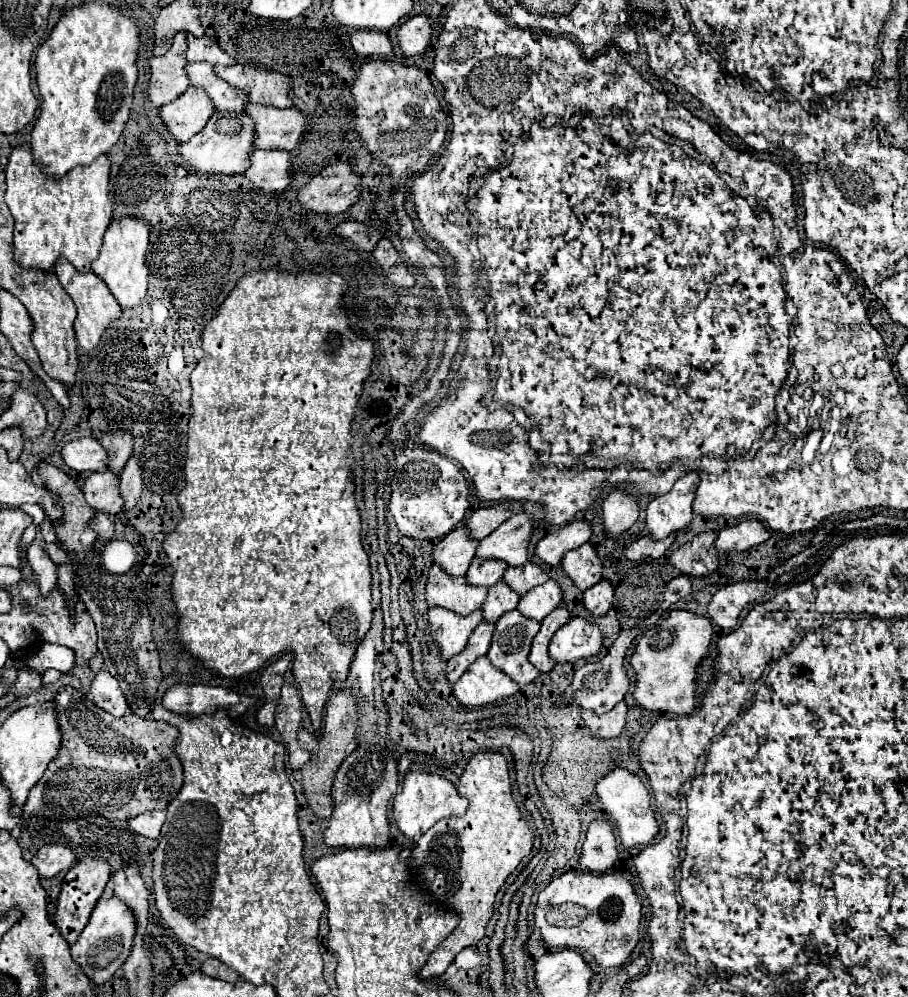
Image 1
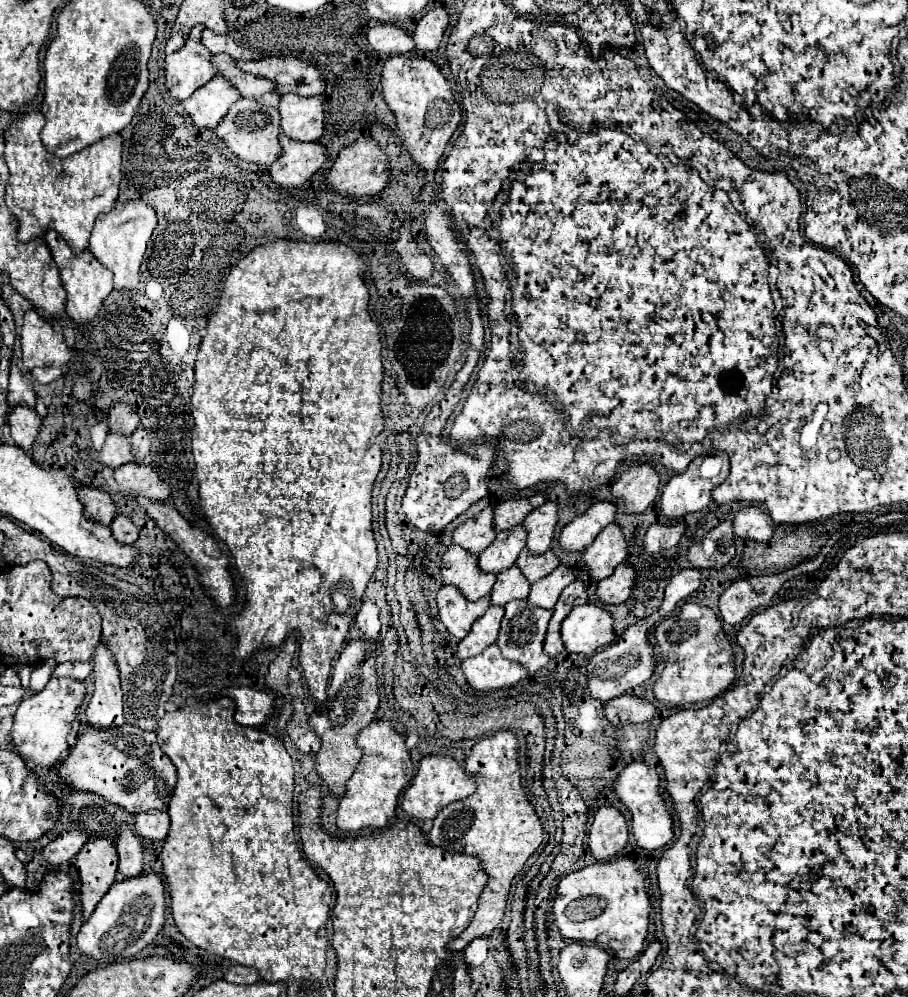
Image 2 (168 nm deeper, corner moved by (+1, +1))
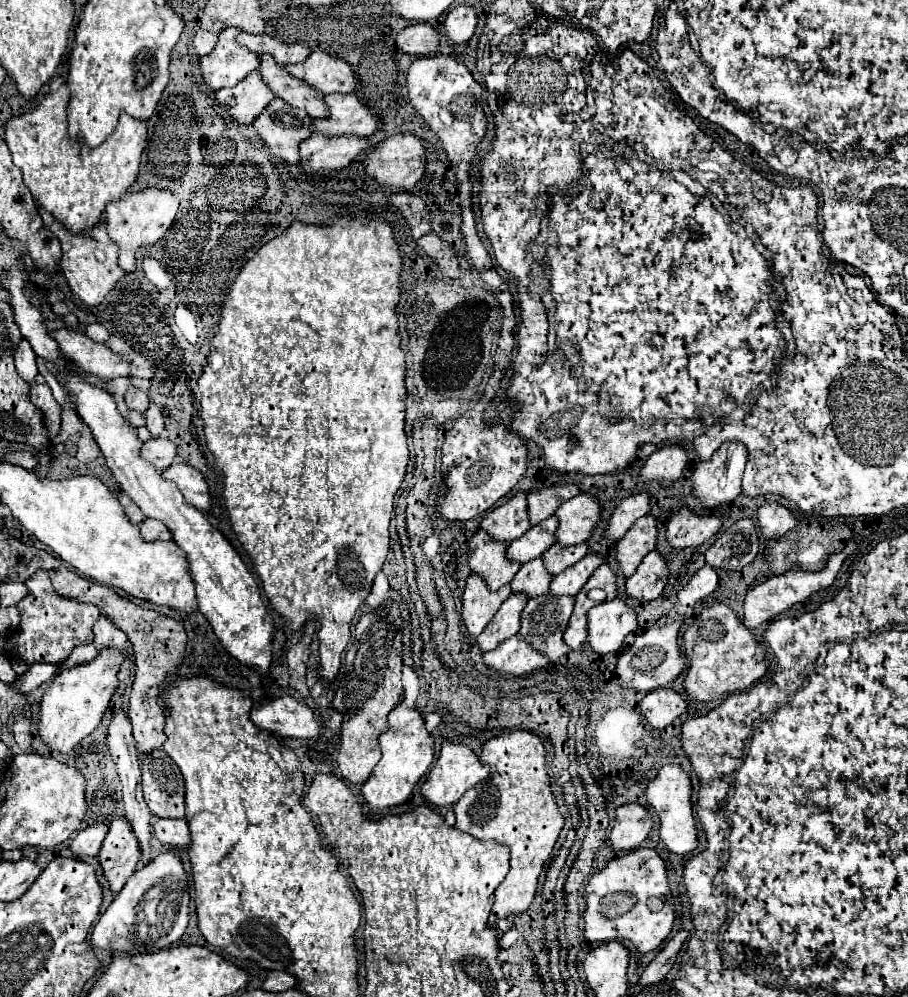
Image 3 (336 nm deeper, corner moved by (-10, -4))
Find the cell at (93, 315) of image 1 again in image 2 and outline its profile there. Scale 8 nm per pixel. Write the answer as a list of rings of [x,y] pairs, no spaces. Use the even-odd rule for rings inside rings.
[[[48,230],[44,234],[44,240],[48,242],[48,246],[52,250],[52,258],[58,264],[58,270],[60,270],[62,286],[66,290],[66,312],[68,312],[68,316],[76,322],[92,320],[96,316],[96,312],[100,310],[104,298],[112,290],[112,272],[106,266],[102,266],[96,260],[96,256],[92,256],[92,252],[88,248],[80,254],[72,254],[72,248],[66,244],[66,240],[62,240],[58,236],[58,232]]]

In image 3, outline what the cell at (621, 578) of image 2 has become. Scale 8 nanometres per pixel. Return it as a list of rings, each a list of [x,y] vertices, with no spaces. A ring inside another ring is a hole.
[[[651,551],[649,555],[645,555],[637,571],[627,579],[625,583],[627,597],[637,599],[641,603],[653,601],[661,595],[667,583],[667,577],[669,577],[669,571],[667,571],[665,561],[661,559],[657,551]]]

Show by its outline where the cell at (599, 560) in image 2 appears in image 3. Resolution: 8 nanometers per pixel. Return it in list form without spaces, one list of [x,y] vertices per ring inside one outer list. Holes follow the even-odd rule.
[[[645,515],[637,519],[633,527],[625,533],[625,537],[613,545],[617,567],[625,577],[631,577],[643,561],[643,557],[655,549],[655,537],[655,519],[651,515]]]

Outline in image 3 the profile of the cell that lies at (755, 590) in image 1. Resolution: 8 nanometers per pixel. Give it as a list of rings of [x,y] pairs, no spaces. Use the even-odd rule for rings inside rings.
[[[853,540],[848,541],[842,551],[833,553],[833,555],[827,559],[827,565],[825,565],[821,571],[803,571],[803,569],[799,569],[799,567],[795,565],[795,567],[789,569],[785,575],[779,575],[779,577],[767,581],[767,583],[763,583],[763,585],[757,585],[757,587],[749,589],[747,595],[745,595],[745,601],[743,601],[743,609],[745,609],[745,613],[743,613],[743,625],[745,625],[747,629],[757,629],[761,623],[773,619],[775,615],[783,613],[783,611],[789,609],[791,605],[803,603],[811,593],[829,587],[829,585],[835,581],[835,577],[837,577],[846,558],[855,549],[856,542]]]

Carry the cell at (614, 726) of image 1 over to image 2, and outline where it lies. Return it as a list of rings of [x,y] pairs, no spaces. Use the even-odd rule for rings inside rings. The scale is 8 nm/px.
[[[624,694],[616,700],[610,700],[606,704],[604,714],[606,714],[606,720],[610,720],[614,726],[624,726],[632,722],[652,720],[656,716],[656,706],[636,694]]]

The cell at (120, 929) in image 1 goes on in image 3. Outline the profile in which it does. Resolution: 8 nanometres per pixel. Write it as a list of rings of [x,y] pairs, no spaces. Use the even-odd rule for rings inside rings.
[[[167,851],[149,865],[137,869],[91,933],[95,949],[111,949],[119,955],[161,951],[181,939],[189,923],[189,883],[179,855]]]

